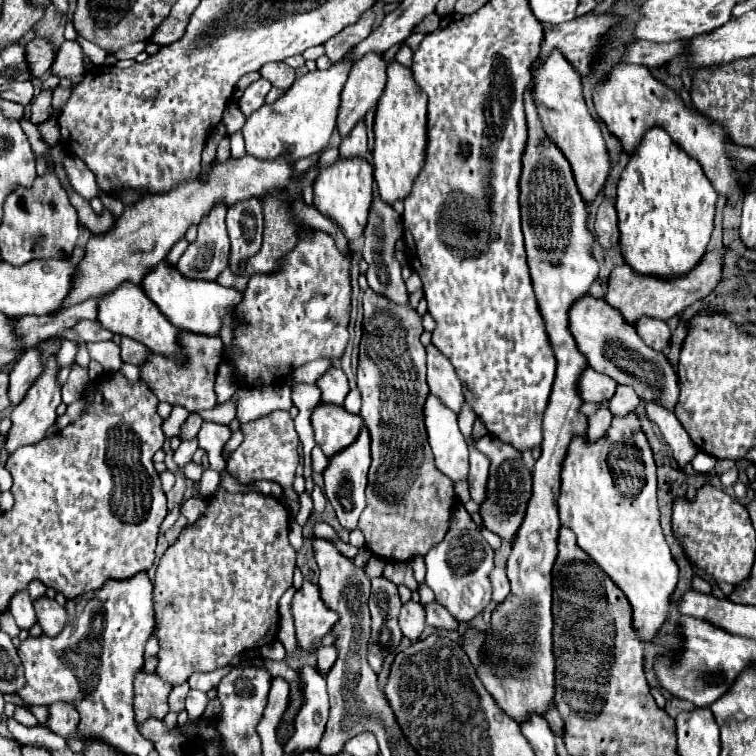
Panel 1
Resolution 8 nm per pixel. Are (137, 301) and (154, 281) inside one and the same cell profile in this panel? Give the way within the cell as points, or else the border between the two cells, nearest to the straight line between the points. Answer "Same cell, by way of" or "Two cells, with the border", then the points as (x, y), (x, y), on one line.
Two cells, with the border (140, 285), (144, 293), (159, 307), (159, 310), (165, 314), (167, 320), (178, 330)

